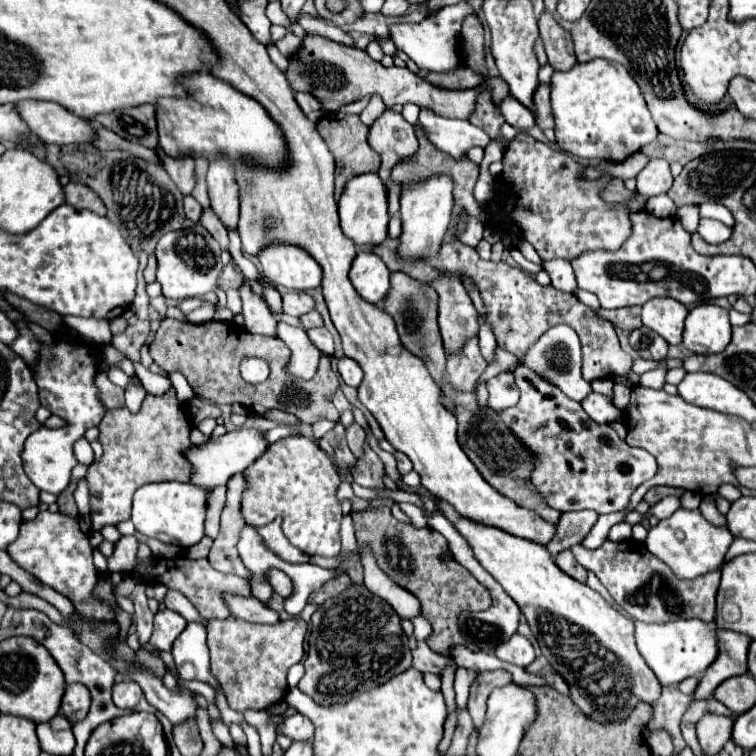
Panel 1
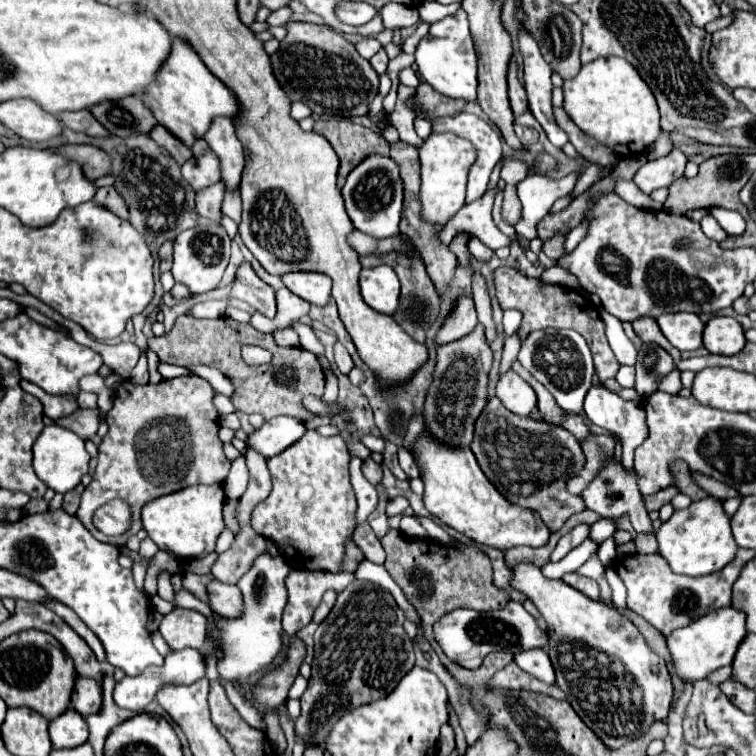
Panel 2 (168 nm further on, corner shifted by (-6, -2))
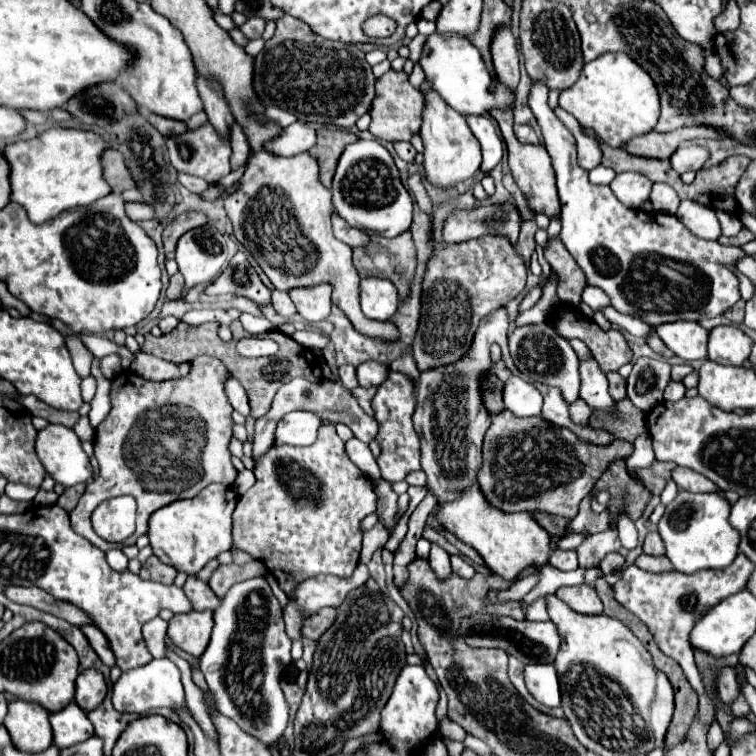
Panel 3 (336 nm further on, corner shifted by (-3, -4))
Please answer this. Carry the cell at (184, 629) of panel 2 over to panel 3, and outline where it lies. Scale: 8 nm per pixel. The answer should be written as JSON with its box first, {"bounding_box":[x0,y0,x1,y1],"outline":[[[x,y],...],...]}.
{"bounding_box":[167,610,215,658],"outline":[[[191,610],[185,614],[175,614],[169,622],[167,634],[181,650],[199,658],[209,644],[213,624],[215,622],[211,610],[203,610],[203,612]]]}

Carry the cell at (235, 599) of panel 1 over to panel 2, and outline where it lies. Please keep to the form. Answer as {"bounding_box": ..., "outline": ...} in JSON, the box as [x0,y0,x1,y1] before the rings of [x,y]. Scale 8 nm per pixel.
{"bounding_box":[208,580,244,618],"outline":[[[212,580],[208,584],[210,594],[210,608],[224,618],[238,618],[244,610],[244,596],[240,594],[238,586],[228,586],[220,580]]]}

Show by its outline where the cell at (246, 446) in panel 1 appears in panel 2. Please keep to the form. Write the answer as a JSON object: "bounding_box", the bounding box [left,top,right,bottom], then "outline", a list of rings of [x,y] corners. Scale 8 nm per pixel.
{"bounding_box":[246,416,306,458],"outline":[[[278,416],[262,424],[262,428],[254,430],[246,438],[246,446],[264,458],[272,458],[280,452],[284,452],[290,444],[300,440],[300,436],[306,432],[306,426],[302,420]]]}

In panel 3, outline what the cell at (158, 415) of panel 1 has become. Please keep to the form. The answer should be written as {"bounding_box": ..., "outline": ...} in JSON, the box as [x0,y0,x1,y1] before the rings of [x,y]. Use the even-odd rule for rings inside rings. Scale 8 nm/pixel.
{"bounding_box":[71,354,237,552],"outline":[[[205,354],[191,360],[189,374],[177,380],[151,382],[131,370],[119,372],[111,380],[113,408],[95,430],[99,478],[87,486],[71,512],[73,530],[103,552],[125,548],[135,544],[141,534],[147,534],[147,522],[155,510],[175,500],[193,498],[213,482],[233,484],[237,478],[229,452],[229,442],[233,438],[233,406],[225,394],[225,382],[229,378],[231,374],[223,362]],[[123,494],[137,500],[137,530],[133,538],[113,544],[95,534],[91,514],[103,500]]]}

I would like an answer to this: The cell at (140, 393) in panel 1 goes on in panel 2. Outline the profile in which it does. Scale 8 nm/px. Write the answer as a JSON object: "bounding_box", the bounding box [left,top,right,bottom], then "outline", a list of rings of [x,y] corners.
{"bounding_box":[130,354,148,386],"outline":[[[142,354],[142,356],[140,356],[140,360],[138,360],[136,368],[134,368],[134,370],[132,370],[132,374],[130,374],[130,382],[132,382],[132,384],[138,384],[138,386],[144,386],[144,384],[148,384],[146,354]]]}

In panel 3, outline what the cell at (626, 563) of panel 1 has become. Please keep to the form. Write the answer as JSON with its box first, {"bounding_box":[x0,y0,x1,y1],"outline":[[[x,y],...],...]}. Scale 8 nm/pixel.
{"bounding_box":[613,554,755,728],"outline":[[[737,554],[733,564],[729,564],[725,570],[699,570],[693,574],[681,574],[681,572],[653,574],[653,572],[641,570],[639,566],[629,566],[623,570],[621,580],[613,586],[615,598],[647,624],[659,650],[663,654],[671,656],[683,668],[691,688],[699,694],[699,708],[701,708],[699,716],[701,716],[701,722],[705,728],[715,718],[713,716],[715,706],[713,706],[711,698],[707,696],[705,684],[701,682],[701,676],[699,676],[699,670],[697,670],[697,664],[693,658],[693,650],[689,644],[689,632],[705,616],[705,612],[711,606],[715,606],[729,594],[743,590],[749,576],[753,574],[753,570],[755,570],[755,566],[753,566],[753,562],[749,562],[749,558],[745,558],[745,554]]]}

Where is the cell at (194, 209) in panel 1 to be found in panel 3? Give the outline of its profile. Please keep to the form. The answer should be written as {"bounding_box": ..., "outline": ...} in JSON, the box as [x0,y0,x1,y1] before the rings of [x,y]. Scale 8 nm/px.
{"bounding_box":[165,122,231,182],"outline":[[[205,122],[203,126],[199,126],[195,130],[185,130],[183,134],[169,136],[169,138],[165,138],[165,142],[167,142],[167,150],[169,150],[169,160],[179,172],[199,176],[207,182],[219,182],[223,176],[227,176],[231,172],[231,164],[229,164],[231,142],[229,142],[229,138],[221,138],[209,122]]]}

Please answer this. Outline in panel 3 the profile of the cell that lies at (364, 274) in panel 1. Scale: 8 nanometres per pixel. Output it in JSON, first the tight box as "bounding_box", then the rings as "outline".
{"bounding_box":[361,278,399,322],"outline":[[[383,278],[361,280],[361,310],[367,318],[387,322],[399,306],[395,286]]]}

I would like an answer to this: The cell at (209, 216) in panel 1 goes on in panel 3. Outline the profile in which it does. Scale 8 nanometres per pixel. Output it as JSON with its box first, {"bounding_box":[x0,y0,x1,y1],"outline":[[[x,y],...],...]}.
{"bounding_box":[177,172,209,192],"outline":[[[183,172],[177,174],[177,180],[191,192],[201,192],[201,190],[205,190],[205,186],[209,186],[205,180],[201,180],[197,176],[191,176],[191,174],[183,174]]]}

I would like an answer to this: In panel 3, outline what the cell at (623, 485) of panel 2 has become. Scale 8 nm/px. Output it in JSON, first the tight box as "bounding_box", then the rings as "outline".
{"bounding_box":[643,532,665,556],"outline":[[[653,532],[653,534],[649,534],[649,536],[645,538],[643,550],[645,550],[645,554],[649,554],[649,556],[665,556],[665,546],[663,546],[663,540],[661,540],[661,536],[659,536],[657,532]]]}

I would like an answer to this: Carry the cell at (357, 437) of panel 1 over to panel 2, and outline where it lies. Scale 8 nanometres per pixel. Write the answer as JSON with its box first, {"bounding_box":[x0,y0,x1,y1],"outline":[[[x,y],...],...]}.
{"bounding_box":[362,456,382,484],"outline":[[[370,456],[362,462],[362,472],[364,472],[364,476],[366,476],[368,482],[372,482],[372,484],[380,484],[382,468],[380,468],[380,464],[376,464]]]}

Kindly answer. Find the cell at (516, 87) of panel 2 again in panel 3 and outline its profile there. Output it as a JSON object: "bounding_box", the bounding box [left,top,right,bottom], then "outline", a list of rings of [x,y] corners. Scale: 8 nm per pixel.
{"bounding_box":[491,26,519,88],"outline":[[[499,26],[491,38],[491,62],[507,86],[517,88],[519,84],[519,52],[515,46],[515,36],[509,26]]]}

